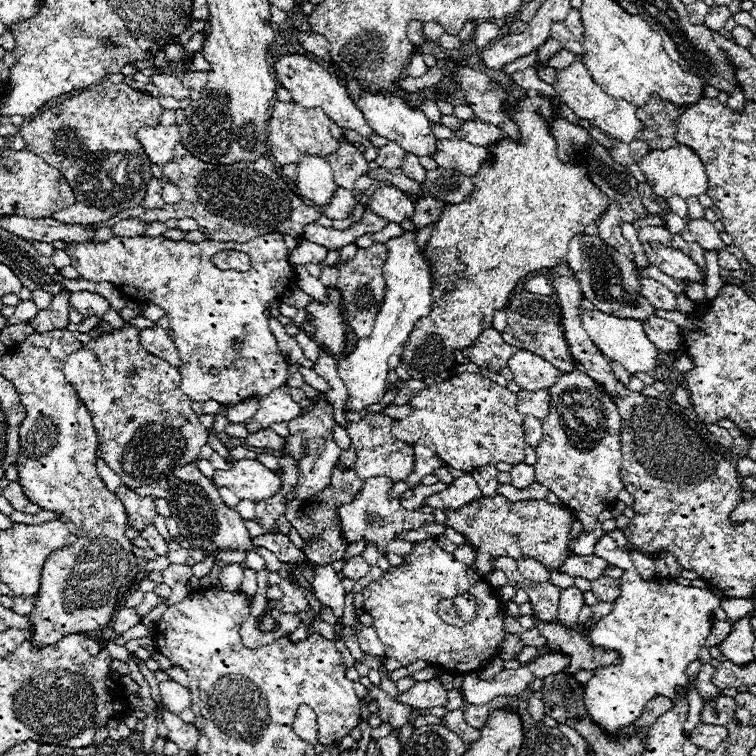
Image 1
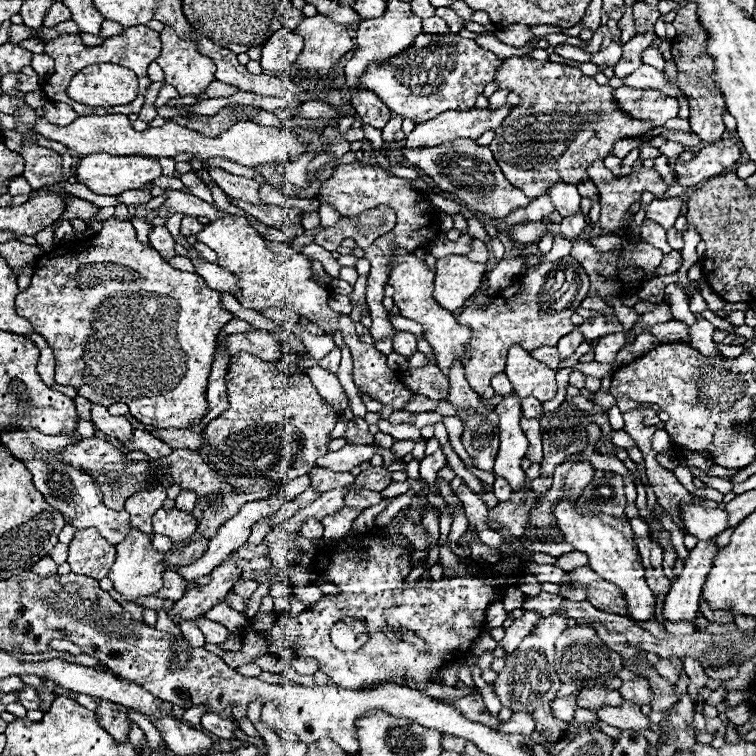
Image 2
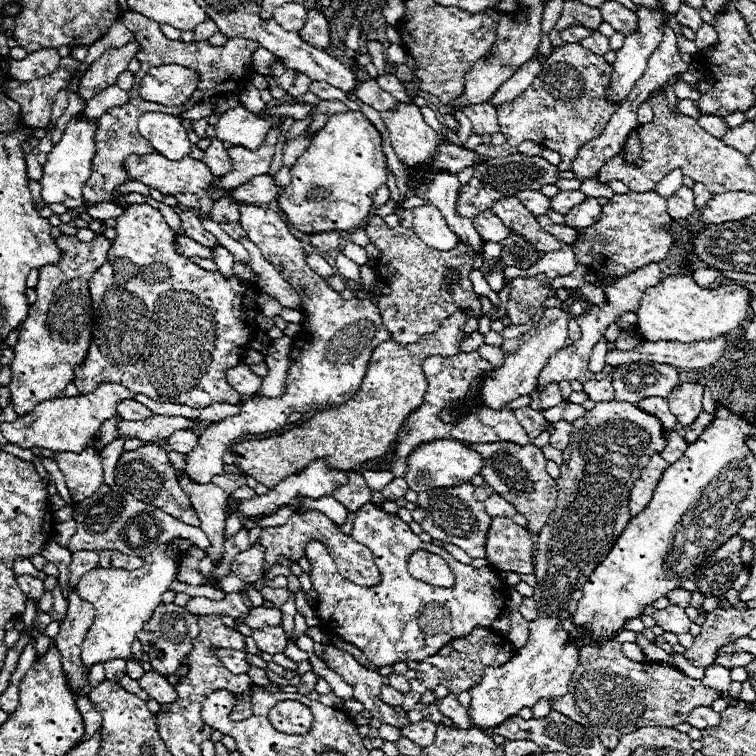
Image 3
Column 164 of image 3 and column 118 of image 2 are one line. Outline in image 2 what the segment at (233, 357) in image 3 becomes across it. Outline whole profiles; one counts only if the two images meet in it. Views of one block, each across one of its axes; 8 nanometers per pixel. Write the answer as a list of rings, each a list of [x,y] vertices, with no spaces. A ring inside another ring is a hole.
[[[108,218],[106,222],[103,222],[100,232],[96,233],[96,236],[92,237],[92,240],[88,240],[81,248],[81,243],[70,242],[62,246],[56,246],[48,254],[40,256],[38,262],[36,262],[36,272],[32,276],[32,282],[28,286],[26,292],[20,292],[14,300],[16,304],[16,312],[18,316],[26,318],[34,330],[38,334],[42,334],[48,344],[52,346],[54,350],[54,356],[56,356],[56,384],[62,384],[62,386],[72,386],[78,390],[78,396],[84,396],[86,400],[90,402],[96,402],[96,404],[104,404],[106,408],[116,404],[116,402],[124,402],[128,404],[130,408],[130,414],[146,424],[146,426],[152,426],[152,428],[190,428],[194,424],[200,424],[202,416],[208,412],[208,402],[206,402],[206,386],[208,386],[208,376],[210,376],[210,366],[214,362],[214,348],[216,348],[216,338],[218,338],[218,332],[220,328],[230,322],[234,318],[234,314],[226,312],[220,308],[220,294],[212,288],[206,286],[204,278],[194,274],[194,272],[182,272],[182,270],[176,270],[172,268],[166,260],[160,258],[160,254],[152,248],[146,248],[142,246],[138,240],[136,240],[136,234],[134,234],[134,228],[129,221],[117,220],[116,218]],[[130,296],[164,296],[164,298],[130,298]]]

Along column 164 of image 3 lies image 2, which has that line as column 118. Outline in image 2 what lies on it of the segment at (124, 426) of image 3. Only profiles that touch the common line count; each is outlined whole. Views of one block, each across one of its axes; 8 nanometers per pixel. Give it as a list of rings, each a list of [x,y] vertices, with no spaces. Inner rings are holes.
[[[92,404],[90,412],[92,412],[92,424],[100,432],[118,440],[128,440],[128,436],[132,436],[132,424],[124,416],[110,416],[108,410],[100,404]]]

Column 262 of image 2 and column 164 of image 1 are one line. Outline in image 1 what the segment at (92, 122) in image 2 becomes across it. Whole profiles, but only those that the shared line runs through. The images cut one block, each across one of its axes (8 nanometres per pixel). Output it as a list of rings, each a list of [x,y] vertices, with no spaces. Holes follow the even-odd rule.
[[[148,126],[148,128],[140,128],[140,132],[136,132],[136,136],[140,138],[140,144],[148,156],[148,160],[152,160],[152,164],[168,164],[168,160],[172,160],[174,154],[174,146],[176,142],[180,142],[180,134],[178,134],[178,126]]]

